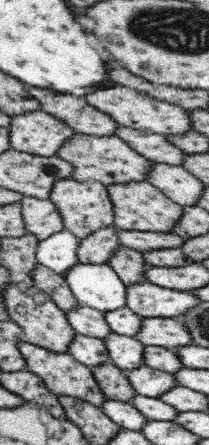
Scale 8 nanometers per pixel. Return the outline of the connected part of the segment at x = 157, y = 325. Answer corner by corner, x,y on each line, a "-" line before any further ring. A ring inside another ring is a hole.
143,318
136,339
145,346
162,346
175,349
193,345
189,329
178,318

